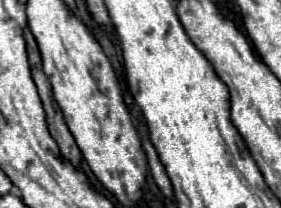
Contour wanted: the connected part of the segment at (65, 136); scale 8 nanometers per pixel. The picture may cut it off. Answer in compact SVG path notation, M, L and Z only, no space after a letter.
M24 29L24 39L26 39L26 51L28 51L28 61L30 61L30 69L32 69L32 79L38 87L38 93L40 93L40 101L44 105L44 111L46 111L46 121L48 121L48 129L50 129L50 135L54 137L54 141L58 143L60 147L60 153L76 167L80 167L80 149L72 137L72 133L68 131L66 127L66 121L52 97L52 89L50 89L50 81L48 77L44 75L42 71L42 61L40 61L40 53L38 53L38 45L30 33L30 29Z

